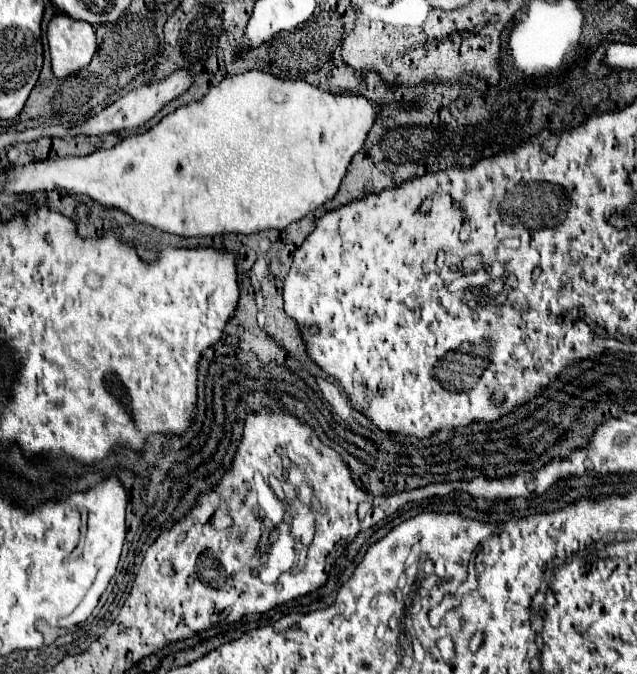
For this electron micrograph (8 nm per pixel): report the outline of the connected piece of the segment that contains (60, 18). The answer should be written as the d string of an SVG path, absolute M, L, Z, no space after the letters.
M64 13L54 15L48 23L48 45L54 75L66 77L88 67L92 55L96 53L94 27Z

